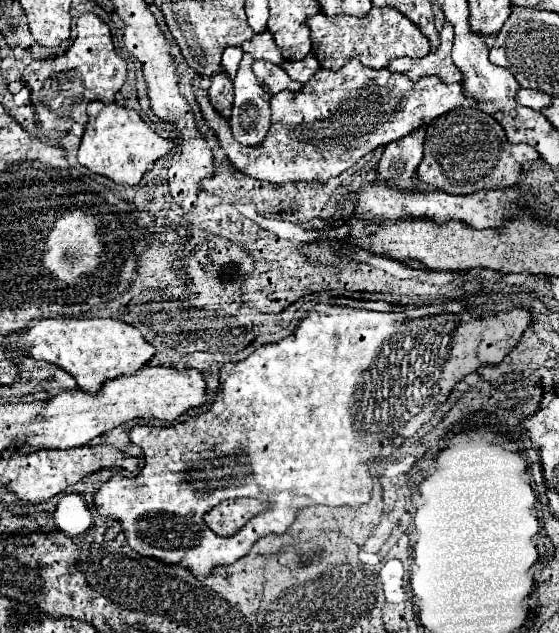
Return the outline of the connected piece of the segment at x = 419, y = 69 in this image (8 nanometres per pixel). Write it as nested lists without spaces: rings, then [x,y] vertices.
[[[444,24],[444,36],[440,36],[440,46],[436,52],[430,52],[426,56],[426,62],[406,62],[406,66],[402,66],[402,74],[410,76],[410,74],[422,74],[422,76],[432,76],[438,74],[438,78],[442,78],[446,84],[453,84],[462,80],[462,73],[454,66],[452,58],[450,58],[450,50],[452,50],[452,26]]]

